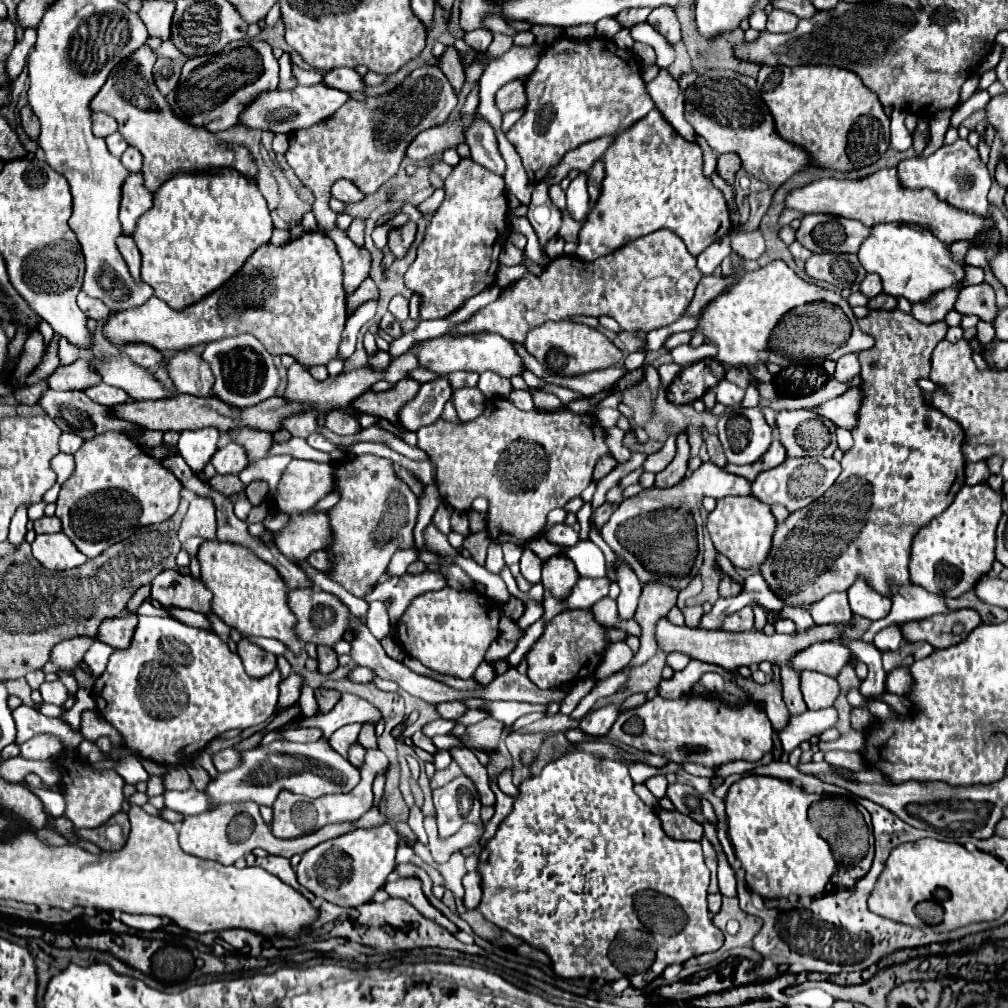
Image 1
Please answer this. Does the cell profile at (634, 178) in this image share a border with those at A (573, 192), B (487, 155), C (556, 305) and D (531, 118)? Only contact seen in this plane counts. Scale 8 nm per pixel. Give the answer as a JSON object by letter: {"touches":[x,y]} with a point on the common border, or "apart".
{"A":{"touches":[587,213]},"B":"apart","C":{"touches":[638,238]},"D":{"touches":[636,122]}}

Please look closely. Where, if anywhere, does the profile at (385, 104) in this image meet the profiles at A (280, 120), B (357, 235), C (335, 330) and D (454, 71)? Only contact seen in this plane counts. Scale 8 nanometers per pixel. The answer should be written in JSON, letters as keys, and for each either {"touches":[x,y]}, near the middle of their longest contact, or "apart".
{"A":{"touches":[320,120]},"B":{"touches":[353,241]},"C":{"touches":[341,260]},"D":{"touches":[448,80]}}

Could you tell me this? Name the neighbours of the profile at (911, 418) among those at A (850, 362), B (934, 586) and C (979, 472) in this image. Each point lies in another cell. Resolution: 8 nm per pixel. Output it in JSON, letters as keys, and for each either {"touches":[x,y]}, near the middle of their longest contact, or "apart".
{"A":{"touches":[859,364]},"B":{"touches":[922,526]},"C":{"touches":[964,473]}}

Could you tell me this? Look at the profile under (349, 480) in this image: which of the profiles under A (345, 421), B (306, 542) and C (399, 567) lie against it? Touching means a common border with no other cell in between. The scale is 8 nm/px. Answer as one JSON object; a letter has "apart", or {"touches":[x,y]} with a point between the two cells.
{"A":"apart","B":{"touches":[330,529]},"C":{"touches":[396,552]}}

